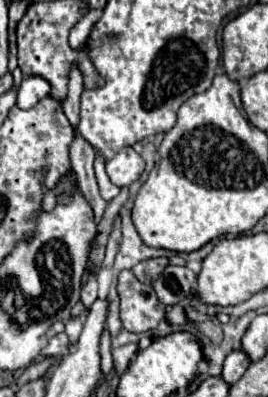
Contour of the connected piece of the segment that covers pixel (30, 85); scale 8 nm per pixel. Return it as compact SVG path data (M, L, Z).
M30 75L30 77L24 77L22 83L20 83L20 91L18 91L18 101L16 105L18 107L34 107L40 99L44 99L46 95L50 95L50 83L38 75Z

